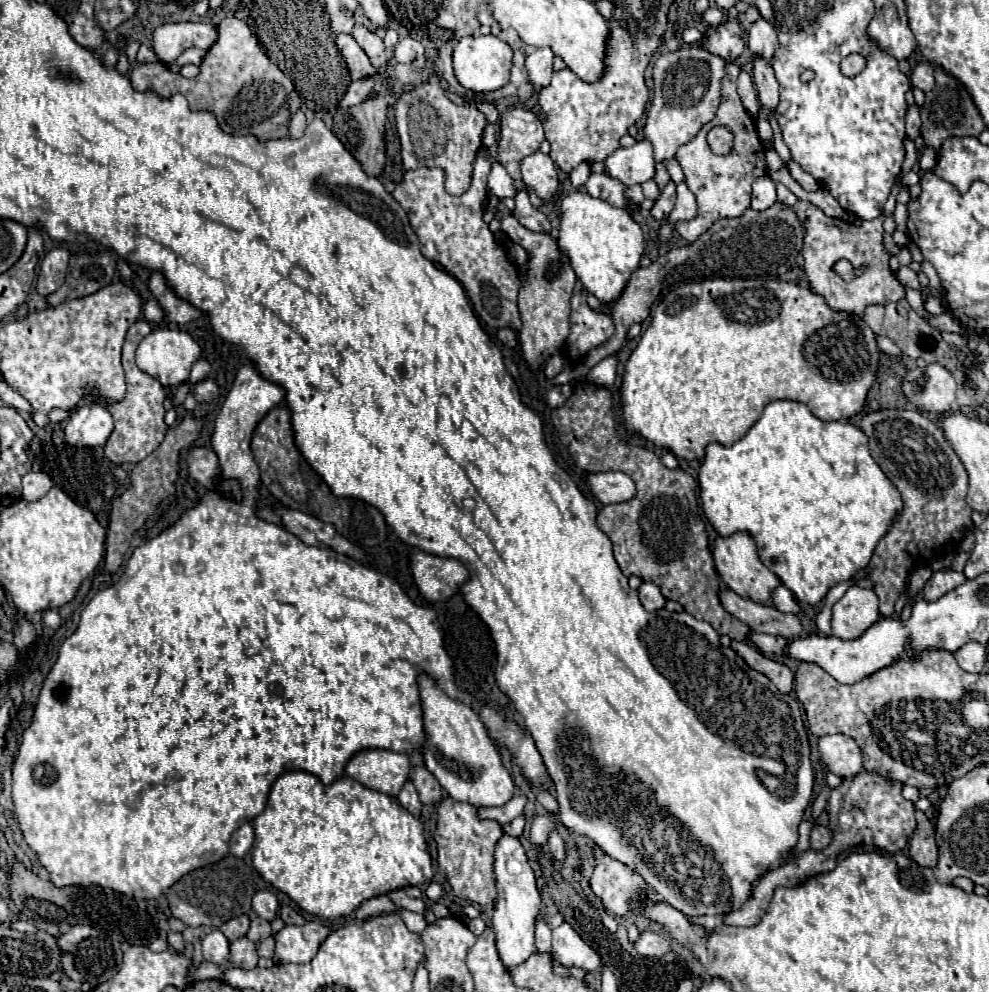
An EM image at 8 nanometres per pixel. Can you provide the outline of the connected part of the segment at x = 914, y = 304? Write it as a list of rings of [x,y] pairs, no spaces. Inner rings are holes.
[[[904,287],[904,291],[906,291],[906,301],[910,303],[910,307],[912,307],[912,309],[916,309],[916,311],[922,315],[922,313],[924,313],[924,301],[922,301],[920,291],[910,289],[910,287]]]

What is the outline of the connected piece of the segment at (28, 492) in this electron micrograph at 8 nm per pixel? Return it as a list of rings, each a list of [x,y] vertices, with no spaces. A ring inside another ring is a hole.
[[[30,471],[30,473],[26,473],[22,477],[22,497],[26,501],[30,501],[30,503],[38,501],[38,499],[42,499],[50,491],[52,485],[54,483],[52,483],[52,479],[46,473]]]

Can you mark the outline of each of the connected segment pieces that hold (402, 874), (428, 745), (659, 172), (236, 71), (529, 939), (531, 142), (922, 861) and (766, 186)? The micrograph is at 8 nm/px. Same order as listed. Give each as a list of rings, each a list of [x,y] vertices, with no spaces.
[[[290,771],[276,779],[264,811],[252,821],[256,839],[252,863],[256,871],[294,899],[304,911],[320,919],[338,919],[356,911],[364,901],[386,895],[394,889],[426,885],[434,877],[434,861],[424,839],[424,825],[408,813],[396,797],[368,789],[344,775],[332,785],[324,785],[316,775]]]
[[[428,673],[418,675],[418,689],[426,733],[426,741],[422,745],[426,769],[456,801],[477,807],[500,807],[508,803],[512,799],[514,783],[510,773],[502,765],[502,759],[492,745],[494,741],[488,737],[480,715],[470,705],[448,697]]]
[[[686,45],[680,51],[662,55],[654,65],[654,97],[646,115],[644,137],[654,147],[656,175],[654,181],[662,191],[670,181],[664,167],[668,159],[674,159],[680,145],[692,141],[700,127],[714,119],[720,105],[720,81],[724,77],[724,61],[720,57],[700,49],[700,45]]]
[[[226,17],[218,25],[218,39],[206,51],[200,63],[200,75],[184,79],[178,73],[170,73],[164,63],[136,65],[132,69],[130,83],[136,91],[154,91],[160,99],[170,99],[180,93],[188,99],[192,111],[208,111],[218,119],[218,125],[228,135],[254,135],[258,141],[284,139],[292,115],[300,109],[300,97],[294,83],[274,65],[256,35],[248,25],[236,17]]]
[[[504,833],[504,837],[496,843],[494,873],[496,873],[496,885],[498,885],[498,899],[496,899],[496,911],[492,917],[492,929],[496,933],[496,947],[504,967],[508,971],[514,971],[536,951],[534,921],[540,911],[540,893],[536,889],[534,871],[528,865],[524,847],[516,837],[510,837]]]
[[[518,107],[518,109],[508,109],[500,115],[498,155],[500,163],[504,163],[506,171],[510,173],[518,189],[526,187],[522,183],[518,165],[526,155],[536,153],[542,141],[544,141],[544,129],[534,113]]]
[[[916,809],[915,818],[918,825],[916,825],[916,831],[910,839],[910,855],[918,865],[934,867],[936,861],[938,861],[938,847],[936,847],[936,841],[934,841],[934,827],[926,819],[926,815],[918,809]]]
[[[766,175],[760,177],[760,181],[754,181],[752,185],[752,209],[754,211],[764,211],[776,203],[776,185],[774,181]]]

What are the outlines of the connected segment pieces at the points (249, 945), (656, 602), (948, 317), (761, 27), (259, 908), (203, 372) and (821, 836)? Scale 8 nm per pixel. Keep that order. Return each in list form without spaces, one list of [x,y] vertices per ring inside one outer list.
[[[238,937],[230,943],[230,961],[240,969],[254,969],[258,963],[256,955],[256,943],[252,943],[248,937]]]
[[[642,583],[638,589],[638,595],[640,595],[640,603],[644,605],[646,611],[656,611],[656,609],[664,607],[664,603],[666,603],[666,599],[662,597],[660,589],[654,583]]]
[[[942,313],[940,317],[932,317],[928,315],[928,323],[936,329],[942,329],[942,331],[952,331],[952,333],[960,333],[962,325],[960,321],[956,321],[956,317],[952,317],[952,313]]]
[[[760,17],[752,25],[752,29],[748,31],[748,47],[750,47],[750,51],[756,53],[756,55],[762,55],[766,59],[772,59],[772,55],[776,51],[776,45],[778,45],[778,39],[776,39],[774,27],[764,17]]]
[[[262,889],[262,891],[256,891],[254,899],[252,899],[252,909],[264,917],[266,921],[272,921],[276,915],[278,915],[278,899],[272,891],[268,889]]]
[[[200,359],[200,361],[192,367],[192,373],[190,373],[190,383],[194,385],[194,383],[202,381],[208,373],[210,373],[210,365],[208,365],[208,361],[206,361],[206,359]]]
[[[816,825],[812,829],[812,835],[810,835],[810,843],[812,843],[812,849],[816,851],[824,851],[828,845],[830,845],[830,831],[822,825]]]

